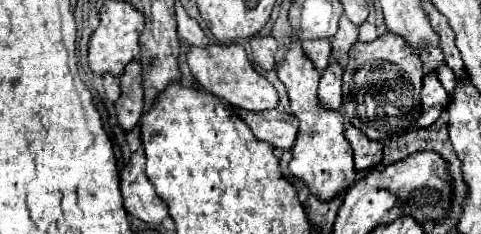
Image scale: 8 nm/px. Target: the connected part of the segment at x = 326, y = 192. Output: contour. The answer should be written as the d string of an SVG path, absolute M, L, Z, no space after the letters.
M300 40L290 42L284 58L276 66L276 72L278 72L278 78L284 82L284 86L288 88L292 114L300 120L298 138L292 148L290 172L298 180L306 182L306 186L310 188L310 192L316 198L326 202L328 198L342 194L354 182L354 176L356 176L352 148L350 148L350 142L344 138L342 114L338 110L322 108L322 104L318 100L320 72L316 70L316 66L312 62L308 62L308 56L306 56Z

